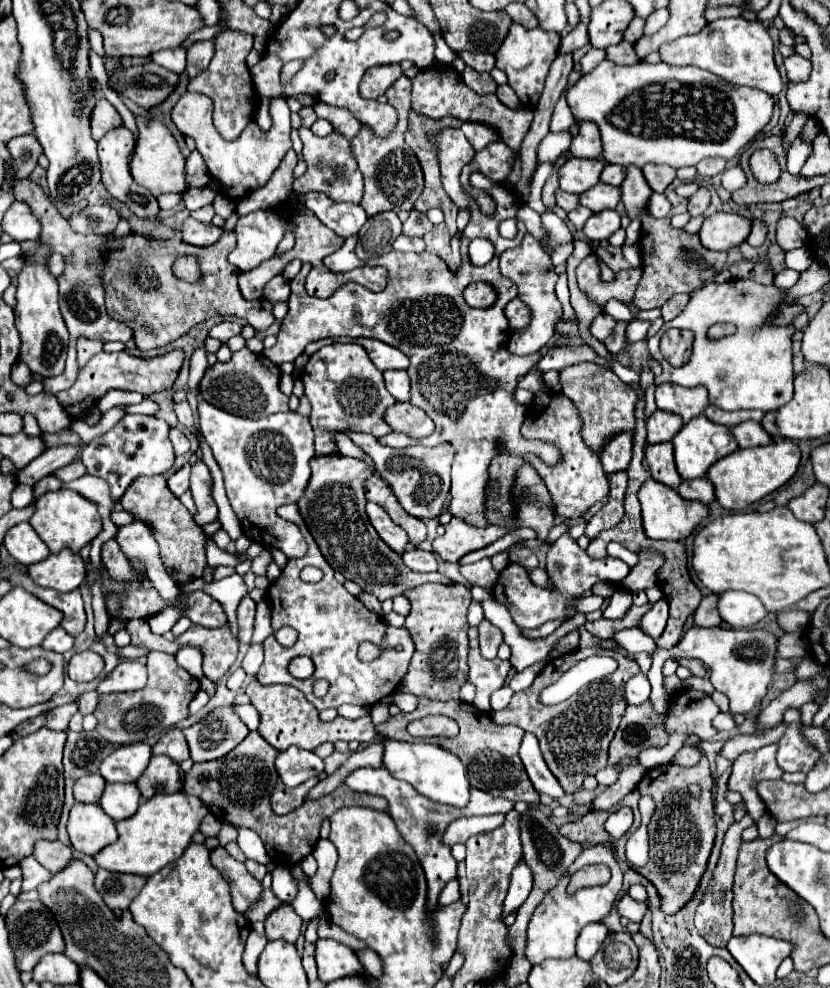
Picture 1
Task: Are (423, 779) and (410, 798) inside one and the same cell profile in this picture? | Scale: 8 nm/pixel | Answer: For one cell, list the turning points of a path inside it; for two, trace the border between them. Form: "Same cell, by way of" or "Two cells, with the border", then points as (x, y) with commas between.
Two cells, with the border (383, 766), (387, 768), (391, 776), (394, 776), (397, 780), (408, 782), (419, 794), (435, 802), (448, 804), (452, 807), (467, 807), (472, 787)

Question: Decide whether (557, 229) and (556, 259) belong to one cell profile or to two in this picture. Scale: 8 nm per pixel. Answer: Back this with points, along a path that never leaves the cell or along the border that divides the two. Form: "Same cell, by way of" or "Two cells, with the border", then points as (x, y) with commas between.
Two cells, with the border (549, 247), (555, 247), (561, 244), (566, 244), (567, 242), (574, 241)

